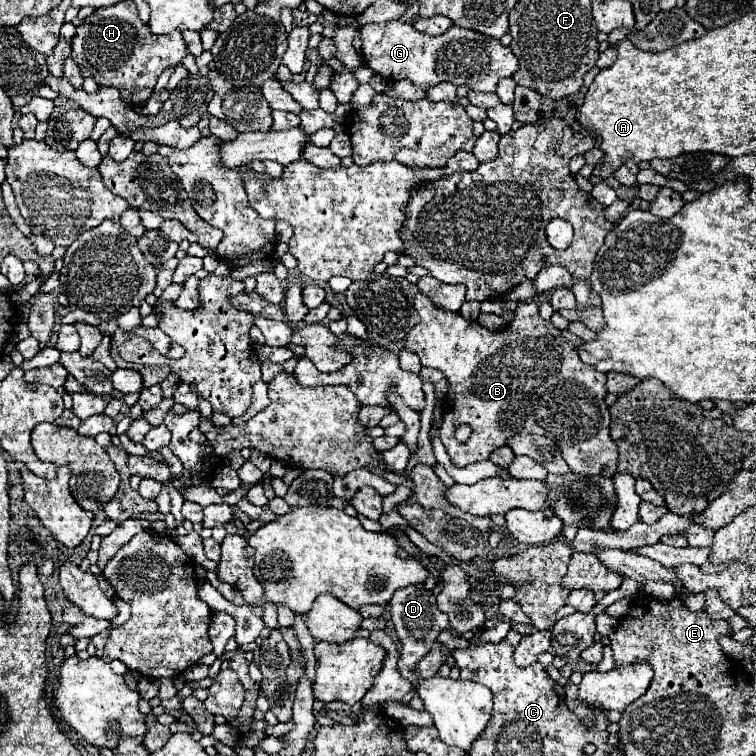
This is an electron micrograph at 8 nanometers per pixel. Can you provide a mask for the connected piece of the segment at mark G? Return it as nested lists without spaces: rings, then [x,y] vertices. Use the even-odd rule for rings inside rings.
[[[390,20],[362,26],[360,36],[362,58],[370,70],[386,80],[408,78],[424,90],[438,82],[452,82],[478,92],[494,92],[498,80],[512,76],[518,68],[518,58],[500,40],[460,26],[450,26],[442,36],[430,36],[414,30],[412,22]]]

